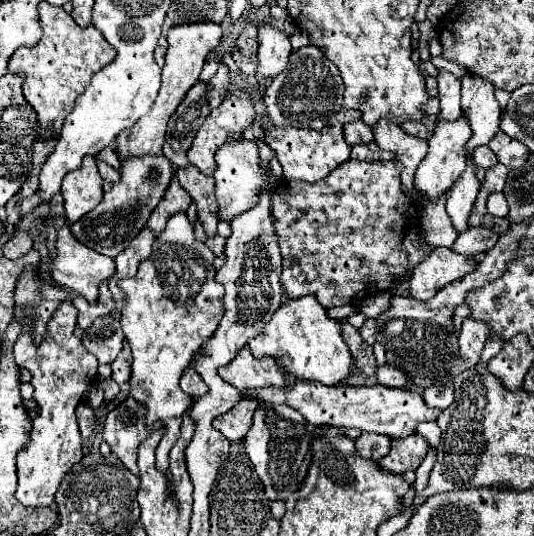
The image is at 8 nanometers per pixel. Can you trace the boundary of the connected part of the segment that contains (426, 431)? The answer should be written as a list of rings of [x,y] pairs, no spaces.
[[[430,421],[430,423],[420,423],[416,431],[418,431],[424,439],[428,439],[434,449],[438,447],[438,443],[440,443],[440,433],[442,433],[442,431],[440,431],[440,427],[438,427],[434,421]]]

